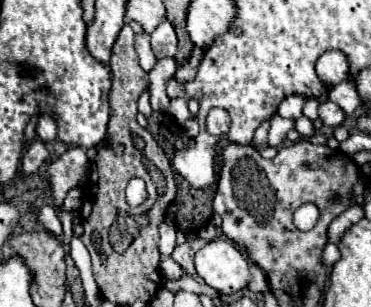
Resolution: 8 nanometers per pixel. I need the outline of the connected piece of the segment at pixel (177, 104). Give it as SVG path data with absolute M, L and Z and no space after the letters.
M172 99L170 101L170 107L168 107L168 113L182 125L184 121L192 119L192 113L188 109L188 101L186 99Z

